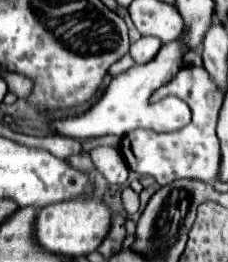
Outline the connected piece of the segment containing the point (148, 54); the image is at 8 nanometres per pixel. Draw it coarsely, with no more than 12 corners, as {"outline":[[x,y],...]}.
{"outline":[[142,37],[130,45],[134,63],[152,61],[162,47],[156,37]]}

